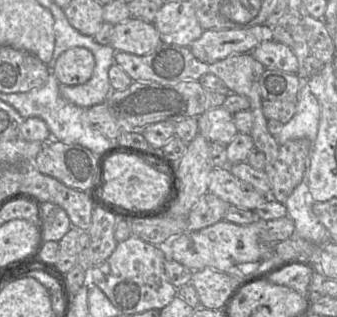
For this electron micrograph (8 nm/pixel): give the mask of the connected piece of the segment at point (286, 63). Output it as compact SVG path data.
M262 41L251 50L251 55L266 69L279 69L288 73L297 73L299 64L291 48L283 43Z

